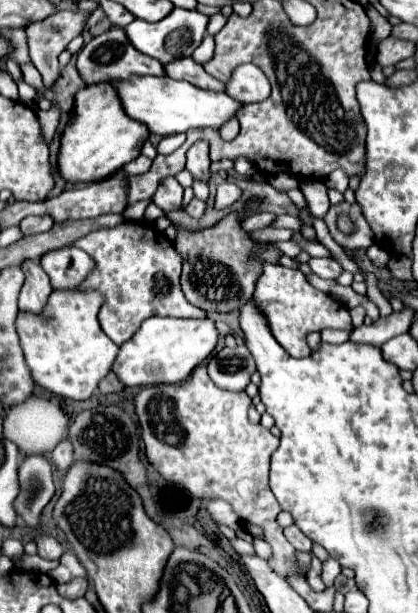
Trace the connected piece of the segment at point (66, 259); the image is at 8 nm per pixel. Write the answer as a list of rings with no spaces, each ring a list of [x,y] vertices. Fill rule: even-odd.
[[[65,245],[57,251],[49,251],[39,261],[55,289],[79,287],[95,267],[93,259],[75,245]]]

